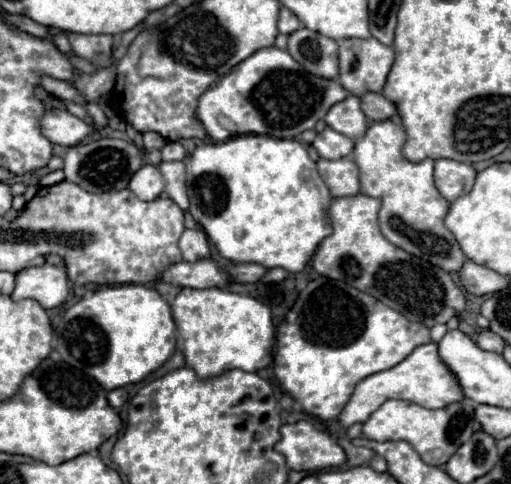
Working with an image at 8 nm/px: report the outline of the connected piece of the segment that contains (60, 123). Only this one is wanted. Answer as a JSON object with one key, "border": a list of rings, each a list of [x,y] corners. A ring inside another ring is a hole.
{"border":[[[46,108],[44,116],[40,118],[40,130],[50,142],[62,146],[76,146],[92,134],[92,126],[88,126],[84,120],[66,110],[52,108]]]}

